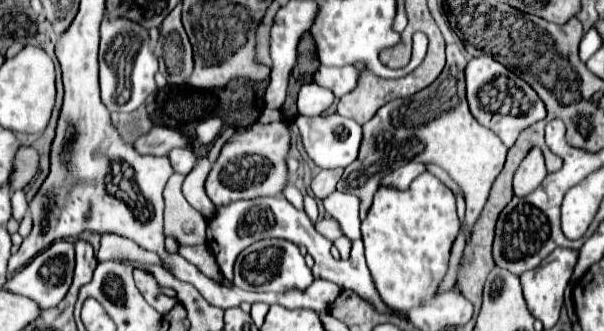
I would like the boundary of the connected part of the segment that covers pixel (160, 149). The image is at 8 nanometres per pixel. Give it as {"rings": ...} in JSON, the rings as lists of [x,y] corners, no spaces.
{"rings":[[[153,126],[147,134],[139,136],[135,140],[135,150],[139,154],[151,154],[151,156],[165,156],[167,150],[175,146],[189,146],[189,140],[181,136],[179,132],[165,128],[165,126]]]}

